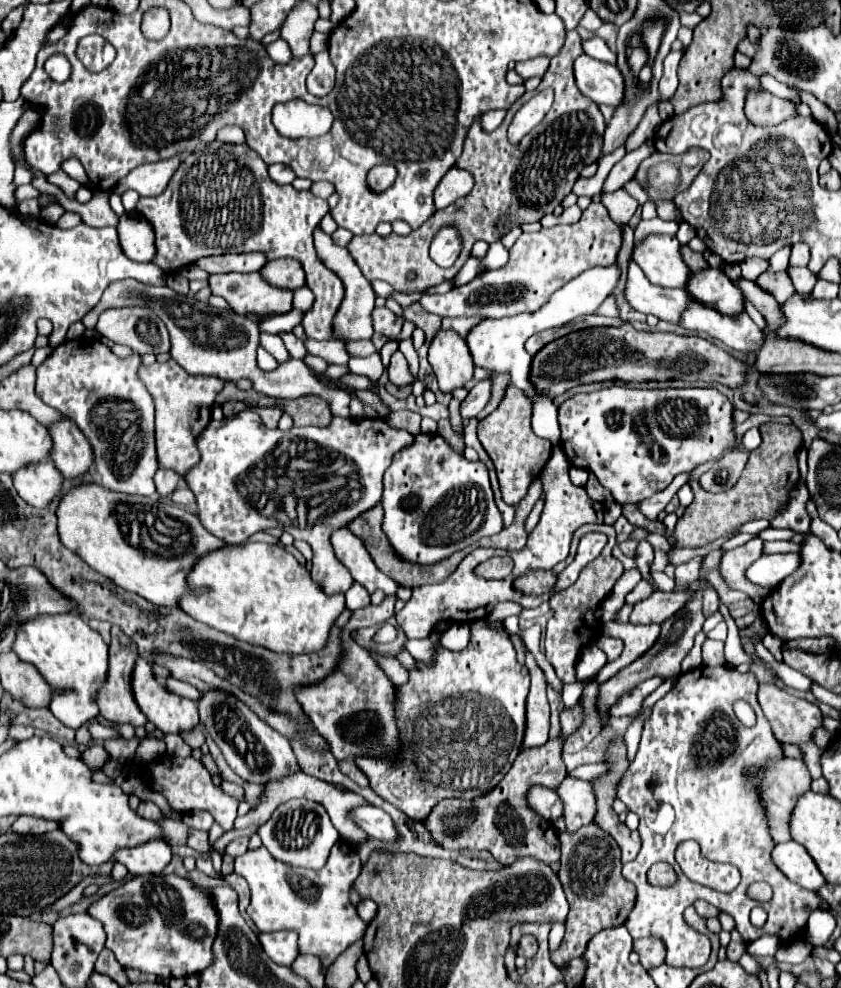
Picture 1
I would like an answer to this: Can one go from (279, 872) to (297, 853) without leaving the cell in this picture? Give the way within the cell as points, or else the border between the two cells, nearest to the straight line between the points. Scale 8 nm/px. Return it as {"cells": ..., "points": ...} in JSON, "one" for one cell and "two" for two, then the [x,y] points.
{"cells":"two","points":[[262,846],[266,847],[267,851],[275,859],[291,867],[321,870],[329,858],[331,849],[340,840]]}

